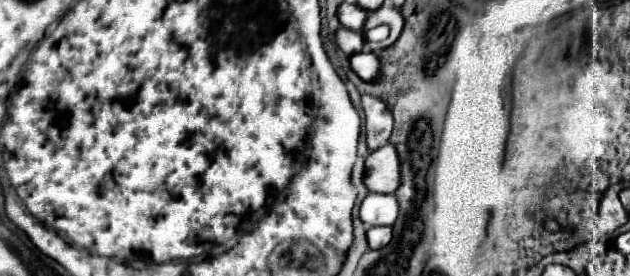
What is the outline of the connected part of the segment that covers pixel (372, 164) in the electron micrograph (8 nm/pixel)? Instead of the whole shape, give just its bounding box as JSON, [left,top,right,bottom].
[365,144,399,194]

